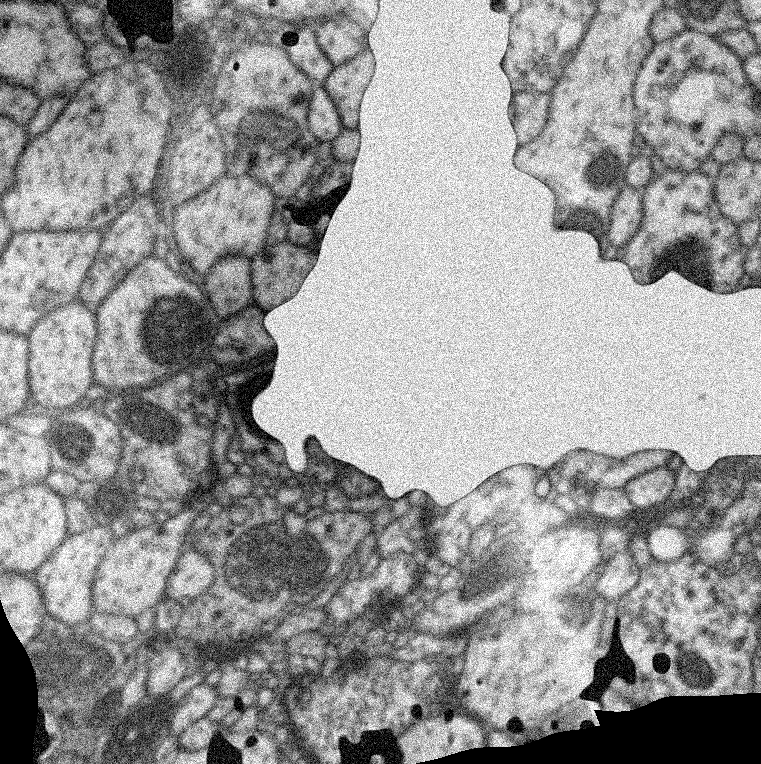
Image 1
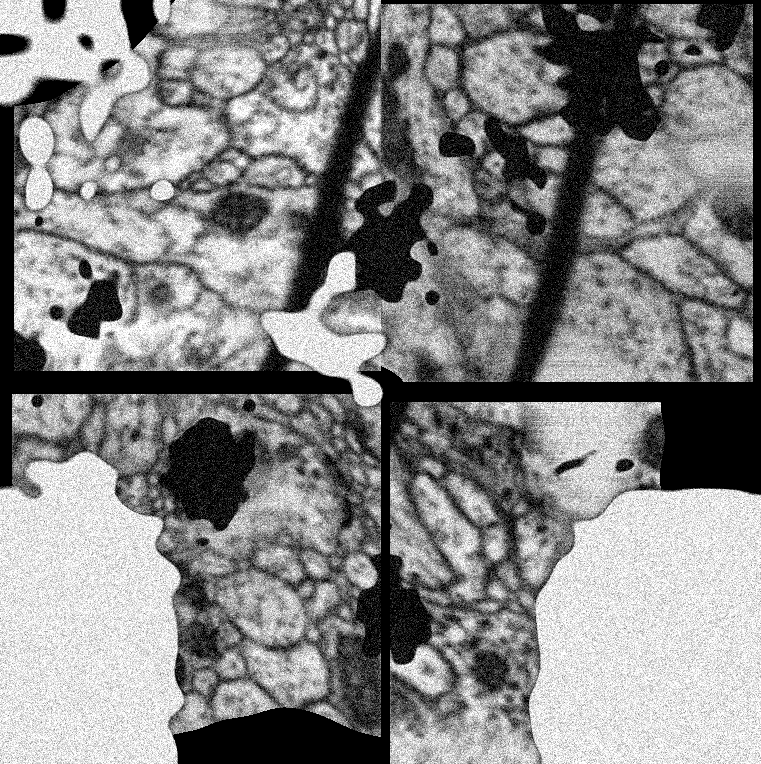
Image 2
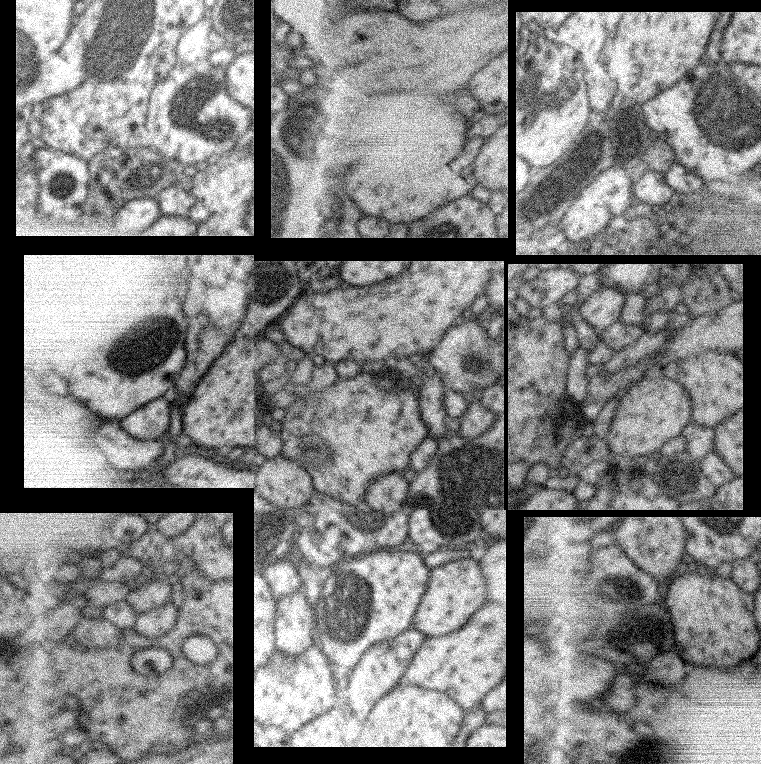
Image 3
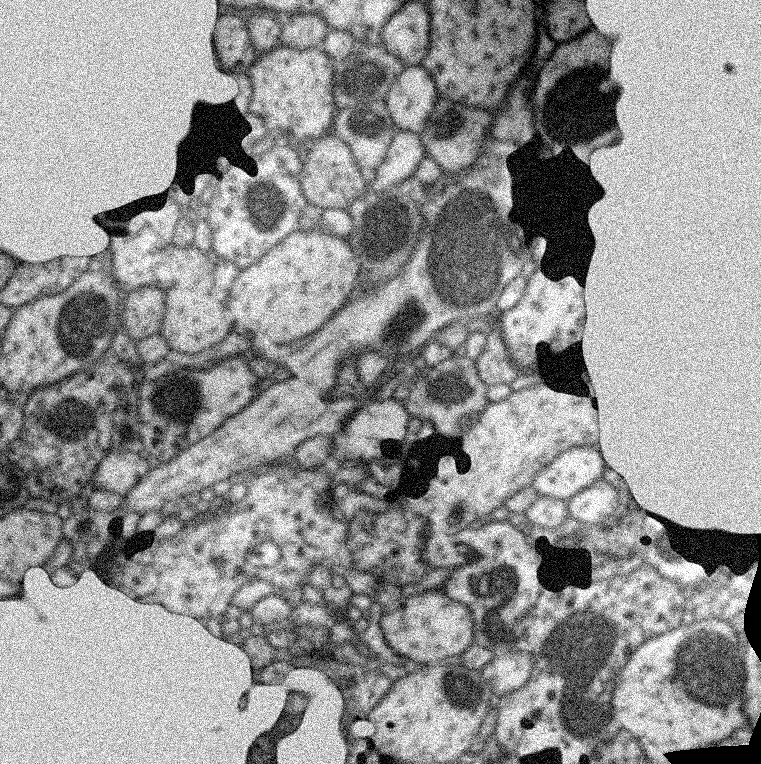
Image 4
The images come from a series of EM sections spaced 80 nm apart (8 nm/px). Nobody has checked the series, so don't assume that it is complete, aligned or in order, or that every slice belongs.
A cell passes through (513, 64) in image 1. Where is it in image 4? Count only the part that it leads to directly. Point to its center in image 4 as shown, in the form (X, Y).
(482, 38)

